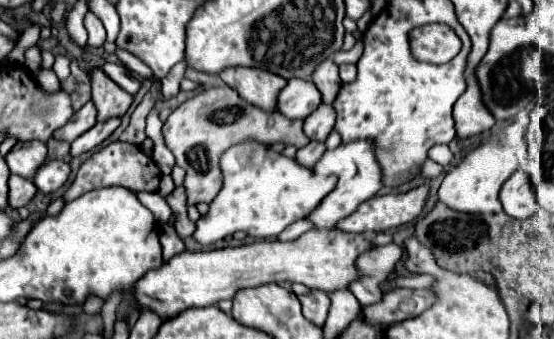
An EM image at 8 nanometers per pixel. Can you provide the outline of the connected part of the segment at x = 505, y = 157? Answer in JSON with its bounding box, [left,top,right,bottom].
[439,122,527,213]

